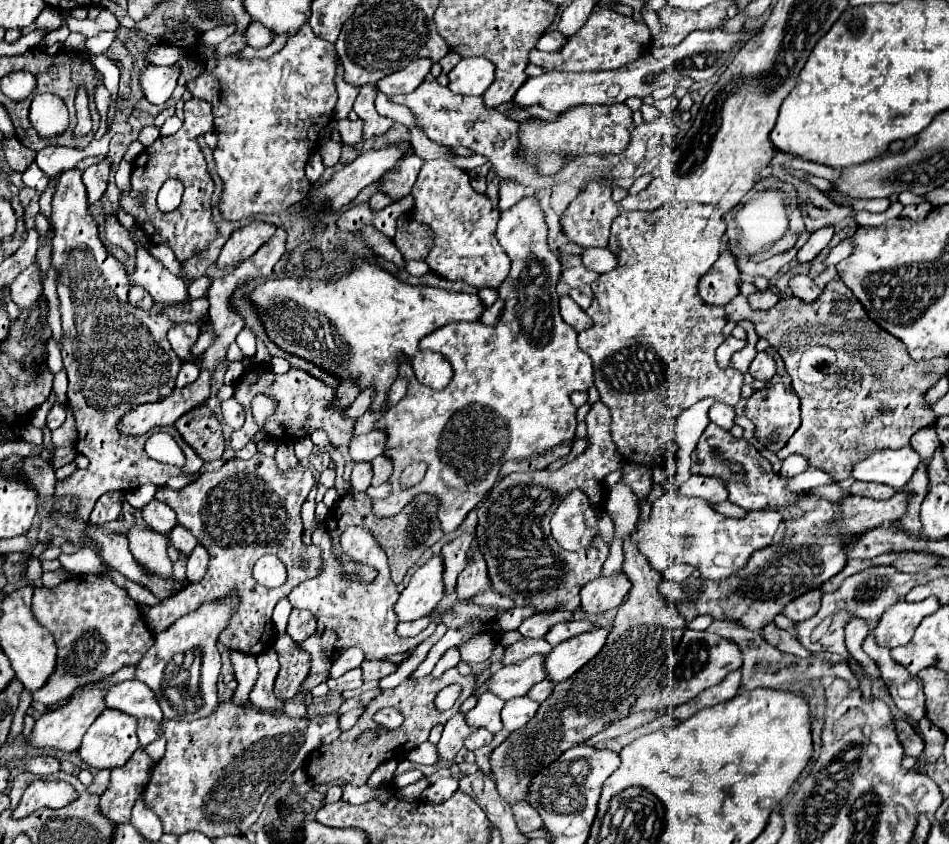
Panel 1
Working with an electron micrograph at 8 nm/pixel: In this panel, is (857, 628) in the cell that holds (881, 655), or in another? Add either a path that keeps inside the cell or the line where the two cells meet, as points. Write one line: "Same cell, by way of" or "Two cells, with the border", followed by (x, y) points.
Two cells, with the border (869, 622), (868, 636), (864, 641), (863, 648), (878, 666), (880, 670), (879, 678)

